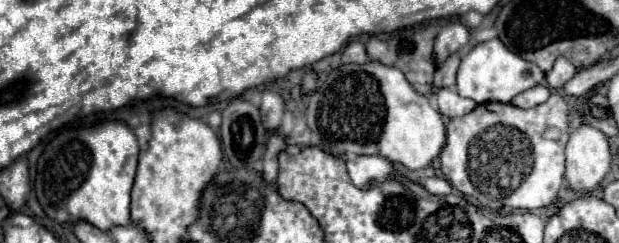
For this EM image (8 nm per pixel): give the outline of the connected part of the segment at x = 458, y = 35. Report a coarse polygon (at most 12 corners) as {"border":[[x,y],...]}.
{"border":[[454,21],[440,29],[434,43],[436,63],[460,51],[470,37],[466,25]]}

